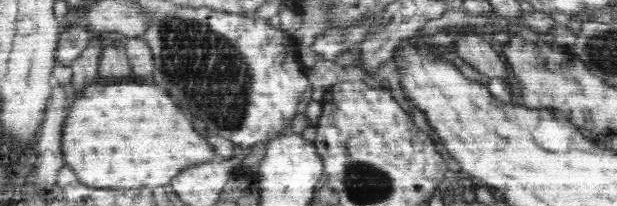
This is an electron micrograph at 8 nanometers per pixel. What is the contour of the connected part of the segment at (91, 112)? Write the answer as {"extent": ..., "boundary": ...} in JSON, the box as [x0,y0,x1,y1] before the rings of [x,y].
{"extent":[61,81,220,190],"boundary":[[[123,81],[121,83],[106,85],[92,83],[87,85],[82,90],[82,93],[78,92],[76,103],[72,105],[72,109],[67,111],[67,113],[68,117],[64,120],[63,132],[61,135],[61,154],[64,156],[65,164],[76,174],[80,183],[93,188],[119,188],[126,190],[132,188],[150,188],[152,190],[155,187],[170,184],[172,179],[174,179],[180,171],[186,169],[186,167],[220,159],[217,153],[215,153],[214,147],[210,144],[209,140],[204,139],[204,137],[198,135],[198,133],[192,129],[190,119],[188,119],[188,117],[186,117],[186,115],[184,115],[176,105],[174,105],[172,97],[170,97],[170,95],[166,95],[164,91],[156,89],[156,85],[150,85],[150,83],[137,83],[134,81]]]}

